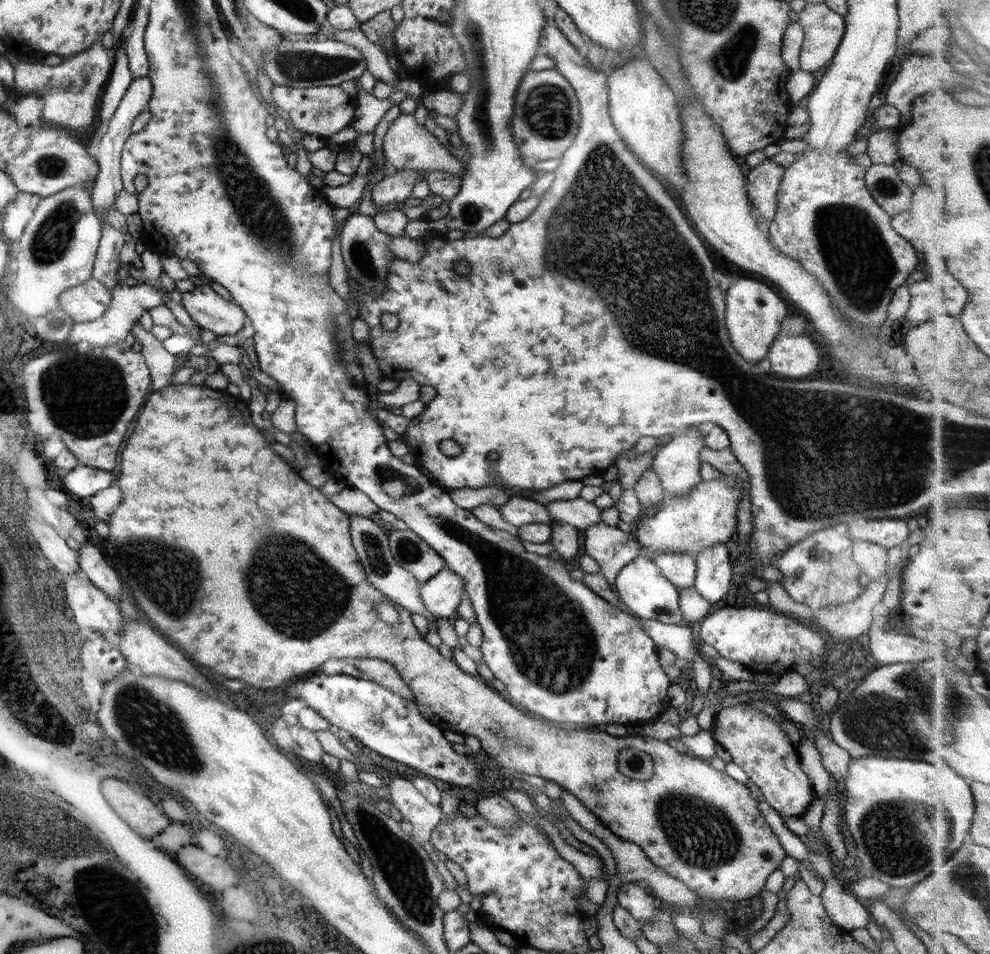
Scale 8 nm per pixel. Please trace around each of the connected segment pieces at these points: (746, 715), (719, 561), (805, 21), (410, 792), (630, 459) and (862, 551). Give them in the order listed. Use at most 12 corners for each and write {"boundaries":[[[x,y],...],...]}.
{"boundaries":[[[747,702],[711,735],[781,817],[815,797],[796,748]],[[725,543],[693,558],[694,589],[707,602],[725,597],[733,576]],[[807,3],[793,20],[804,35],[798,70],[813,73],[835,54],[843,17]],[[408,778],[387,788],[393,808],[411,824],[411,838],[430,842],[442,818]],[[661,446],[642,454],[632,447],[619,452],[613,464],[623,490],[633,489],[641,473],[652,468]],[[853,540],[851,559],[870,581],[885,574],[885,547]]]}

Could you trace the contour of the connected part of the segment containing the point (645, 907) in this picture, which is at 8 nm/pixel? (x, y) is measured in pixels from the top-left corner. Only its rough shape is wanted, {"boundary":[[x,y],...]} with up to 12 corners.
{"boundary":[[623,883],[617,903],[639,926],[657,913],[653,898],[644,889]]}

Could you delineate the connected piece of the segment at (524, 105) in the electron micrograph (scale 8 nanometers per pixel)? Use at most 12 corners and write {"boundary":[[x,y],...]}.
{"boundary":[[554,69],[527,70],[509,129],[525,165],[558,161],[580,114]]}

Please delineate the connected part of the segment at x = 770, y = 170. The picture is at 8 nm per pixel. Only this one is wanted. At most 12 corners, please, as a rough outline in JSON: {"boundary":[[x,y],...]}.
{"boundary":[[765,158],[745,174],[751,205],[768,223],[785,168]]}

